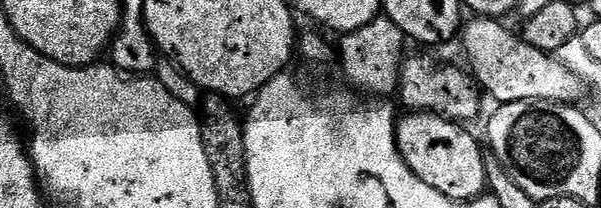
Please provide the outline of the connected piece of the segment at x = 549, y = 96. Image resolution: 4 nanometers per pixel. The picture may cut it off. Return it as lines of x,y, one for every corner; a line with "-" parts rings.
471,18
468,24
466,21
462,25
462,40
463,48
467,51
467,60
471,63
470,75
477,81
478,87
484,93
487,91
499,104
529,100
575,106
580,103
583,92
585,93
581,78
577,78
573,70
561,66
554,55
529,46
520,35
515,33
514,36
498,19

